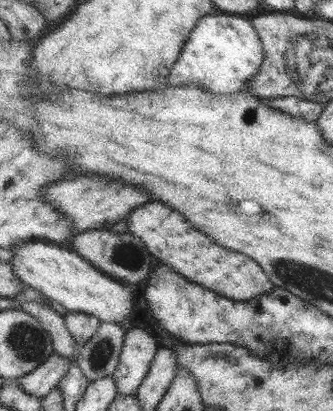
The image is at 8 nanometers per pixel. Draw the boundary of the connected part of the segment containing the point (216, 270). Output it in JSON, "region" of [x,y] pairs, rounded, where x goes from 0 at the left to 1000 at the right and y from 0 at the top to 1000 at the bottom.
{"region":[[[462,487],[408,506],[384,538],[384,562],[435,586],[471,642],[498,642],[547,664],[565,684],[619,696],[703,732],[745,732],[781,725],[826,706],[823,686],[793,655],[751,625],[709,616],[643,591],[643,584],[574,543],[559,543],[553,523],[520,504]]]}

